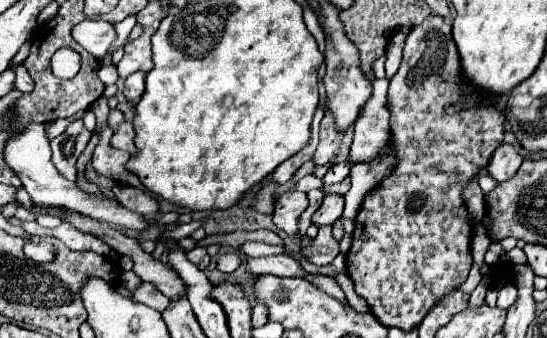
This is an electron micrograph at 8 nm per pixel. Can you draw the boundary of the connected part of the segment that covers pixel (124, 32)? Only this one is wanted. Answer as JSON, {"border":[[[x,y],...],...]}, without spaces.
{"border":[[[128,17],[126,21],[120,21],[120,23],[114,25],[114,29],[116,29],[116,41],[110,45],[108,53],[116,51],[116,49],[124,47],[124,43],[128,43],[128,35],[134,29],[134,25],[136,25],[136,17]]]}

